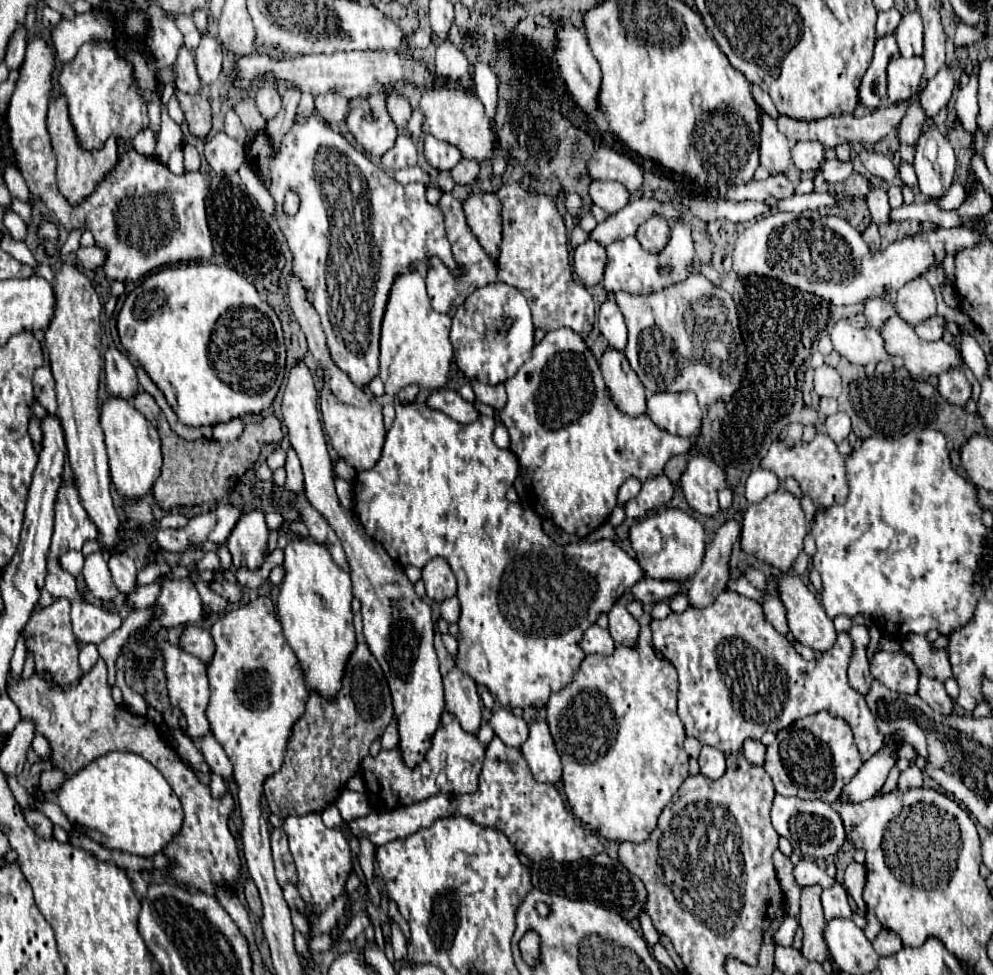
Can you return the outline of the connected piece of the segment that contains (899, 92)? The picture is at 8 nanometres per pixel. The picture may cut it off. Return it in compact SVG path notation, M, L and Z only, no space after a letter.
M911 57L911 59L893 59L889 63L887 75L889 75L889 103L907 101L911 99L921 83L925 71L923 57Z

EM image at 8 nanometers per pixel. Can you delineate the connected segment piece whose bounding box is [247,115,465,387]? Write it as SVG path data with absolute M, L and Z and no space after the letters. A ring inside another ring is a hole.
M311 115L307 123L295 123L285 135L277 155L273 155L267 135L257 135L247 147L247 161L251 169L261 175L263 183L277 201L277 225L287 237L293 253L293 269L301 275L301 281L309 291L309 301L321 317L327 347L337 367L341 367L341 371L345 371L357 387L365 387L379 373L381 321L397 275L407 273L409 269L419 269L429 257L441 259L455 277L465 273L465 267L457 265L453 259L439 205L431 205L427 201L425 185L397 183L379 165L369 161L365 153L349 145L343 135L335 133L327 123L321 123L317 115ZM289 189L299 195L299 211L293 217L287 217L281 211L283 197Z

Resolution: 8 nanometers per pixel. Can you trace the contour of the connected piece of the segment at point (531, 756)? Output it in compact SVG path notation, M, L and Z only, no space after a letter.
M533 721L529 725L529 739L521 745L521 753L537 783L557 785L561 781L563 765L545 721Z

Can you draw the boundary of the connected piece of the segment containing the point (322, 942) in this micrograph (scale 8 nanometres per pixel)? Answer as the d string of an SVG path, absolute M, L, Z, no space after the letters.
M327 933L327 935L317 935L317 937L313 937L309 949L311 949L311 953L313 953L313 951L331 951L334 945L335 939L331 937L331 933Z

